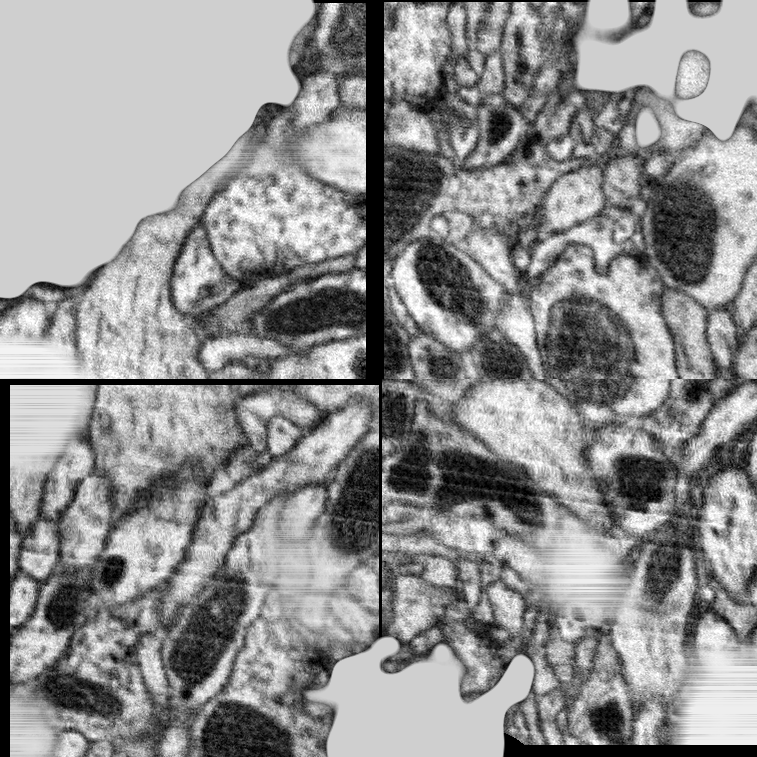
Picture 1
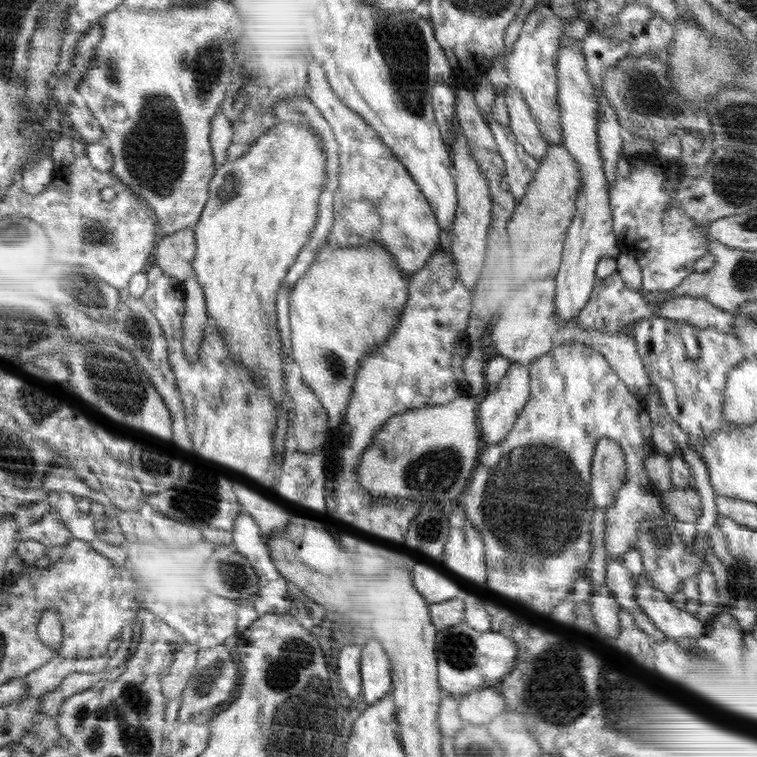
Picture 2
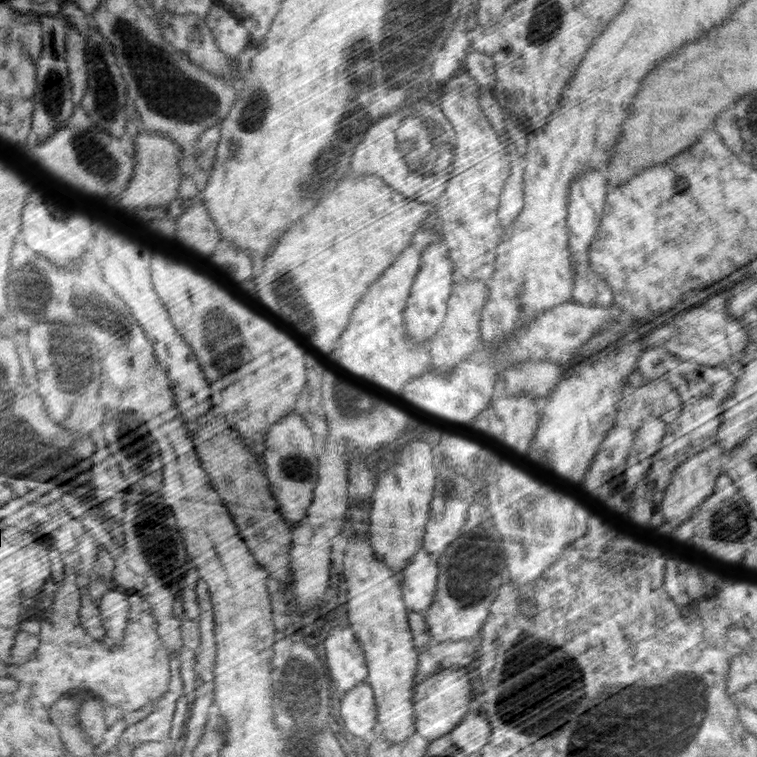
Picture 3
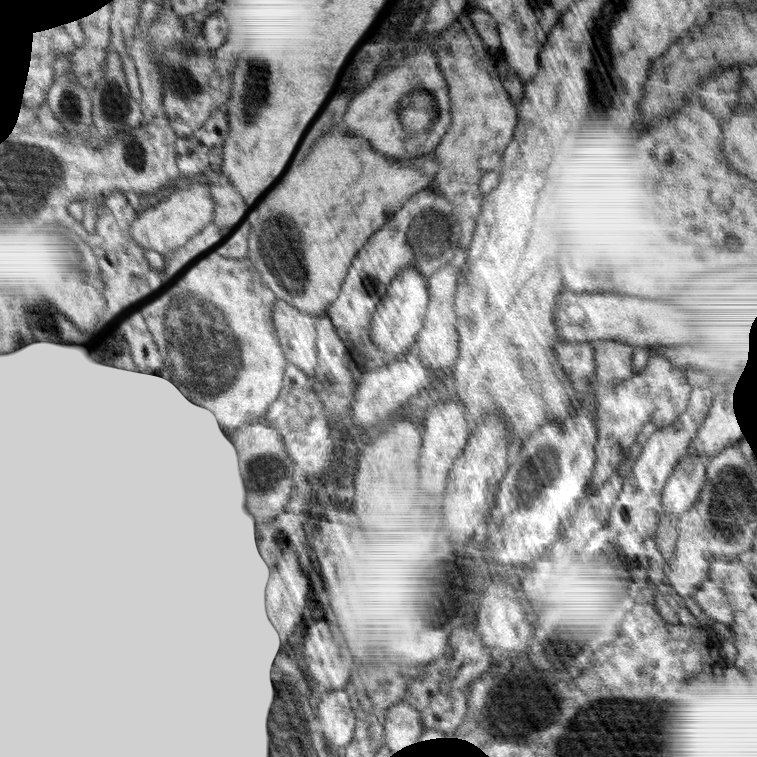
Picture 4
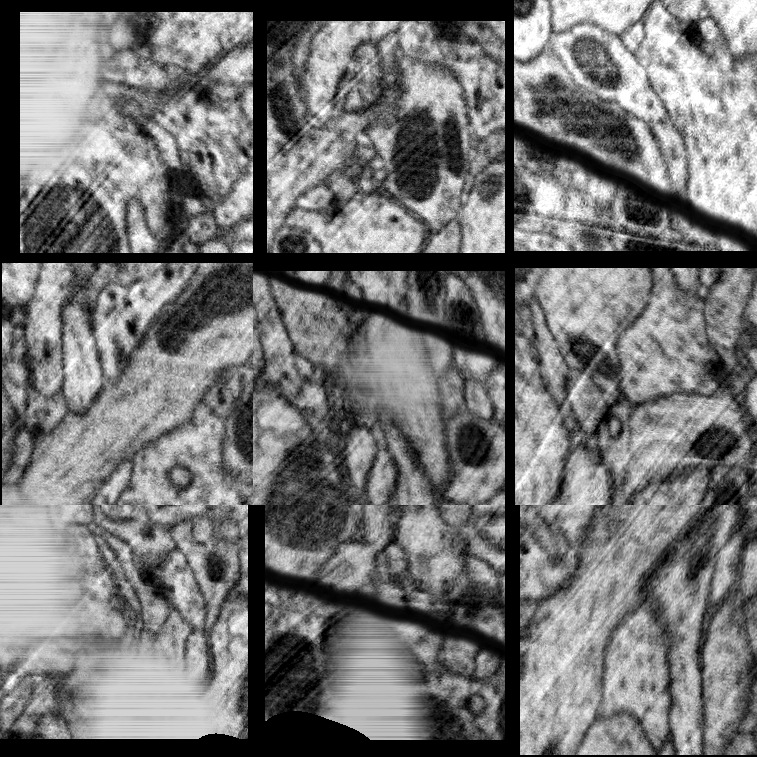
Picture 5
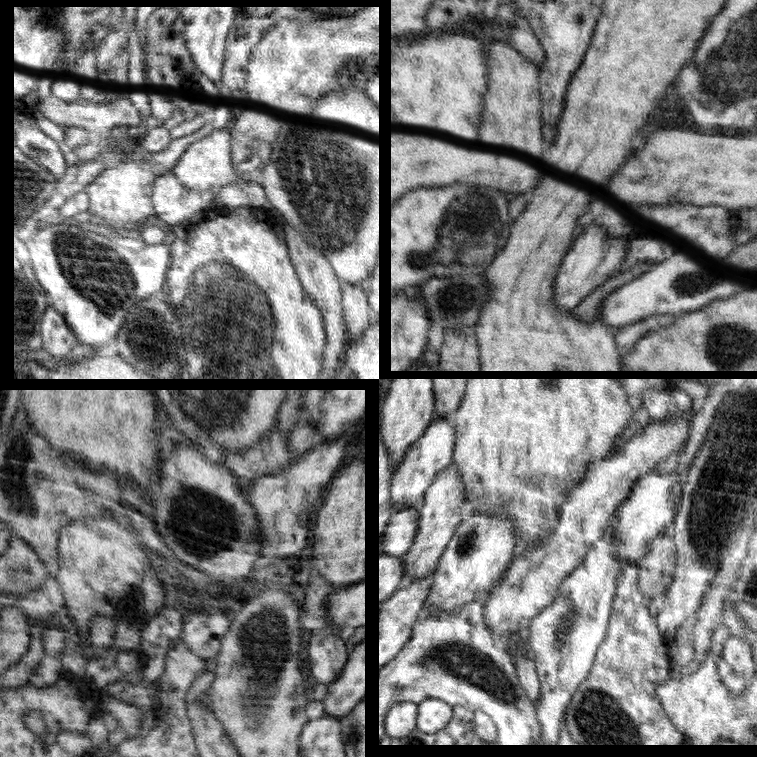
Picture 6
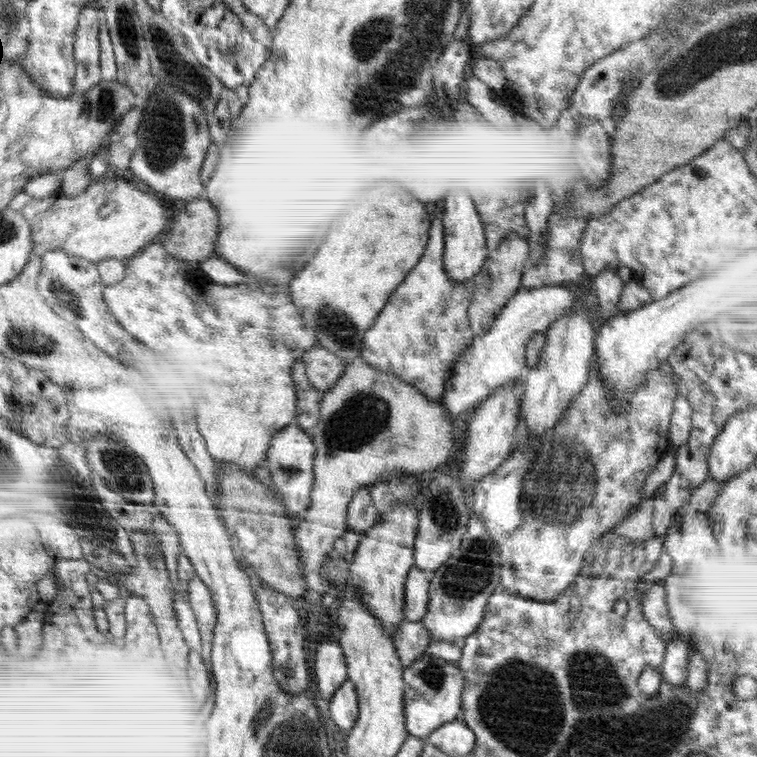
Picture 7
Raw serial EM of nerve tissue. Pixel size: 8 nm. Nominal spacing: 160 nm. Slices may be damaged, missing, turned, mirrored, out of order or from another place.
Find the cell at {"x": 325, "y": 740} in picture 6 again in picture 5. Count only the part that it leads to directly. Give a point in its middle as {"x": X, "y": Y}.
{"x": 385, "y": 476}

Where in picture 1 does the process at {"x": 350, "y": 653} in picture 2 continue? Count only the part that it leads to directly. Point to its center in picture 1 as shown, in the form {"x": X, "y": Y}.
{"x": 716, "y": 646}

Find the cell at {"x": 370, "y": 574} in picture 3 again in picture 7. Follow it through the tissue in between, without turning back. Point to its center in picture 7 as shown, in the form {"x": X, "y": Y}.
{"x": 374, "y": 666}

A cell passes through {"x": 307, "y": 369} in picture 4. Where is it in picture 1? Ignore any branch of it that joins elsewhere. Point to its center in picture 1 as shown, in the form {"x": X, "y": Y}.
{"x": 687, "y": 318}

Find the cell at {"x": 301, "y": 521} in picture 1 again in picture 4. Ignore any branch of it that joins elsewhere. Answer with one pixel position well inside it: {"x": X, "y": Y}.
{"x": 684, "y": 489}

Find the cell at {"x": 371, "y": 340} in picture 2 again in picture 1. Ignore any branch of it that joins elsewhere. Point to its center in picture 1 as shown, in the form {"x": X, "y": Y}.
{"x": 723, "y": 198}

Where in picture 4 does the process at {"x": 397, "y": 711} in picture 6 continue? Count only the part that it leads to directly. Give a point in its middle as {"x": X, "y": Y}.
{"x": 403, "y": 726}

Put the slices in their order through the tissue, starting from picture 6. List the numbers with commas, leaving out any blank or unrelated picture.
6, 1, 4, 3, 7, 5, 2

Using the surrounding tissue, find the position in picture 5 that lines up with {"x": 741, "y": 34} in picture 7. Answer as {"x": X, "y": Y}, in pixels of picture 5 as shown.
{"x": 236, "y": 283}

